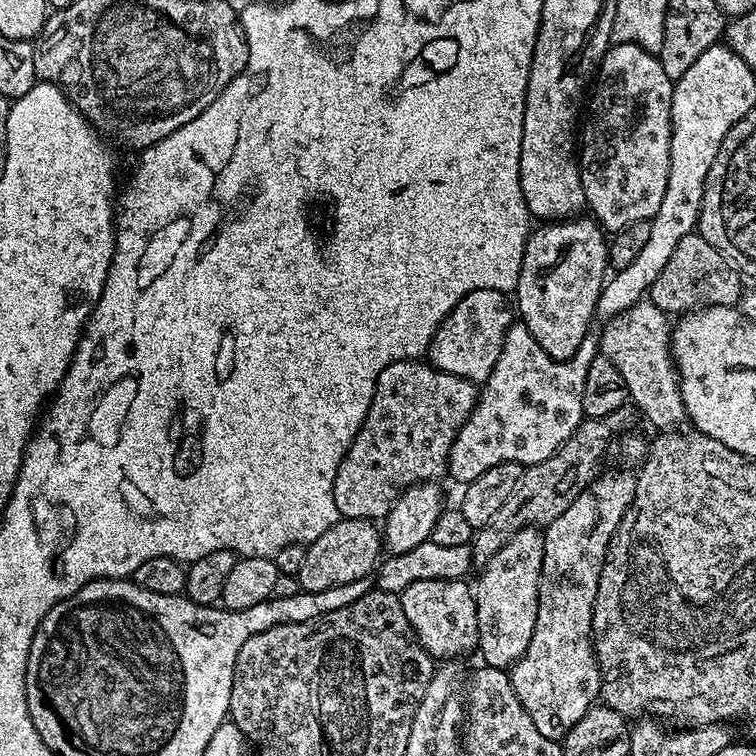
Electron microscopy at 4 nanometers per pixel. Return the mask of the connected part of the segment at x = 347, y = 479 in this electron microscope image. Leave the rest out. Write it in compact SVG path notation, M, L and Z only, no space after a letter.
M423 359L403 360L386 366L376 379L370 410L358 434L348 445L334 478L334 502L341 517L345 520L383 521L399 496L413 484L439 481L439 476L443 477L448 471L450 446L474 410L477 395L477 385L471 380L446 374Z

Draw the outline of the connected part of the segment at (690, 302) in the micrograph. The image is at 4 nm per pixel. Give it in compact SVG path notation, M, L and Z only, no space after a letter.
M692 231L674 246L674 254L670 254L670 262L658 274L650 289L650 299L666 313L683 314L695 312L698 308L709 308L711 304L726 306L739 305L742 300L742 276L732 263L725 258L706 238L700 236L699 231Z

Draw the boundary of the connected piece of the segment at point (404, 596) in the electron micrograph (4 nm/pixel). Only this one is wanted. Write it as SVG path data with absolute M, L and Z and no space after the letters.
M431 580L430 582L414 582L414 586L406 586L406 590L399 593L402 602L402 610L406 610L406 618L410 622L410 626L414 630L414 634L418 638L418 642L425 648L433 658L460 658L456 656L464 656L468 651L475 649L478 645L478 614L476 613L476 598L471 587L467 588L464 580Z

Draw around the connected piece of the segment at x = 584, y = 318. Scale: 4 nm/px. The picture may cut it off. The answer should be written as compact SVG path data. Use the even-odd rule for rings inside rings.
M584 214L544 222L539 227L529 235L524 247L514 304L519 319L546 355L551 360L569 360L590 334L592 315L598 312L600 294L610 272L609 237L595 219Z

